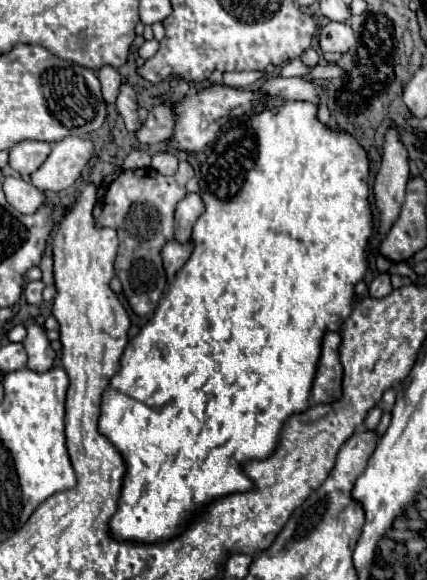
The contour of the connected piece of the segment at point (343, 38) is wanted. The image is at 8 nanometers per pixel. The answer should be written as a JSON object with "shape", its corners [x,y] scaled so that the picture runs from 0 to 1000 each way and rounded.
{"shape":[[[773,36],[749,50],[749,84],[759,91],[815,91],[829,81],[834,67],[824,47],[815,40],[782,40]]]}

